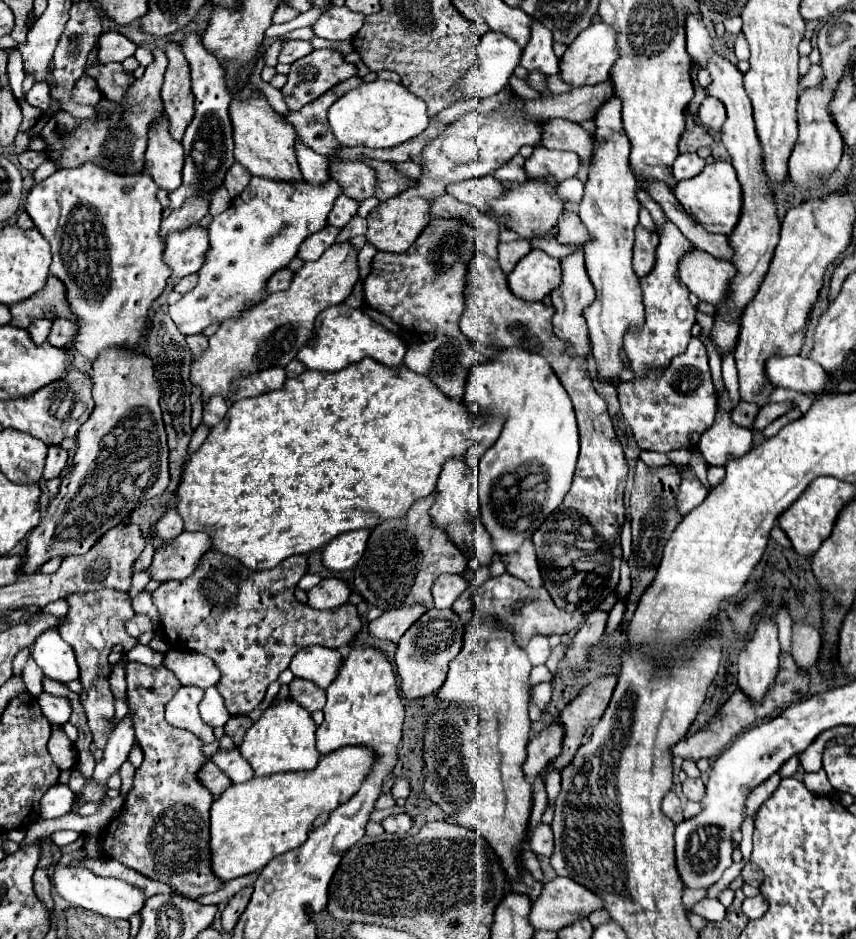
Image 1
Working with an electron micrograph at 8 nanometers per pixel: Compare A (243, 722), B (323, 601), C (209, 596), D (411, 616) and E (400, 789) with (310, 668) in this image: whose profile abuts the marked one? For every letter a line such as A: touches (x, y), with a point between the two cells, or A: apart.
A: apart
B: apart
C: touches (310, 645)
D: apart
E: apart

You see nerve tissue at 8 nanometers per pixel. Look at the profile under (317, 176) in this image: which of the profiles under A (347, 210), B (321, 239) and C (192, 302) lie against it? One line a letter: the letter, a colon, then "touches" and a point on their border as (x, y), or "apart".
A: apart
B: apart
C: touches (316, 183)

